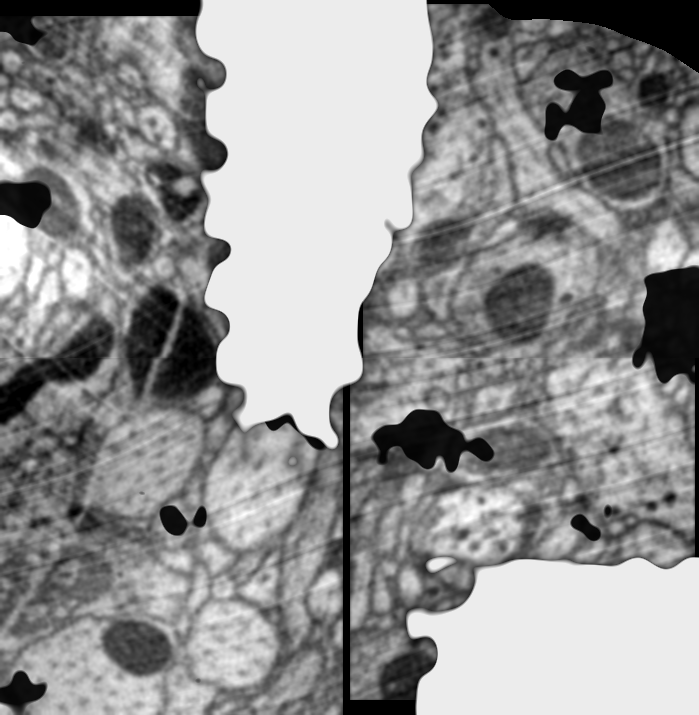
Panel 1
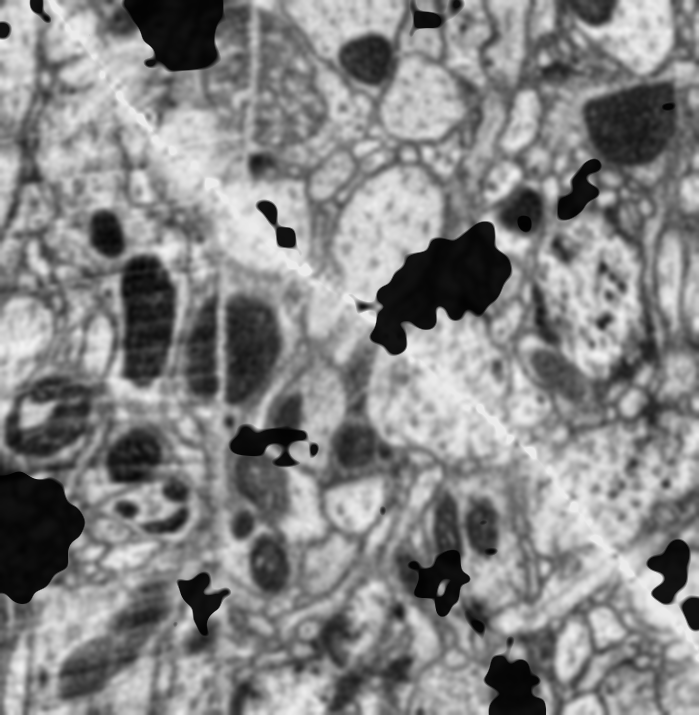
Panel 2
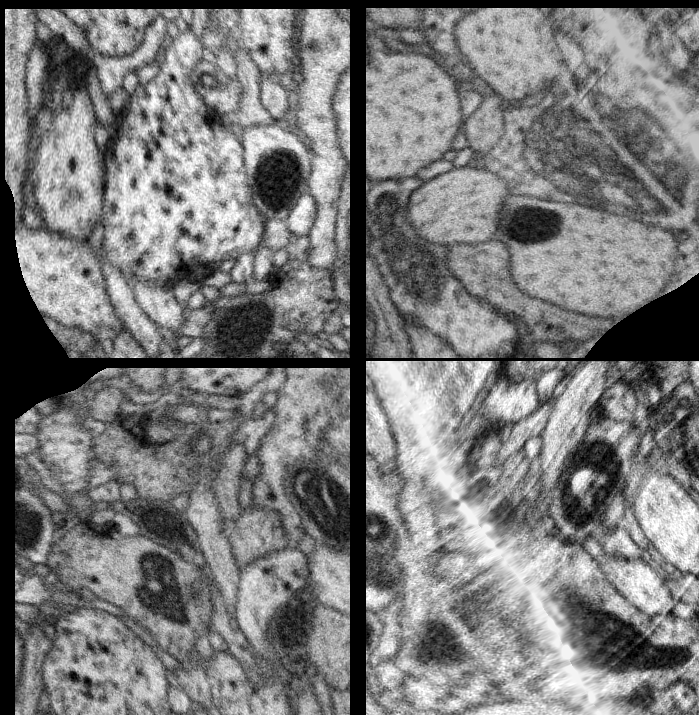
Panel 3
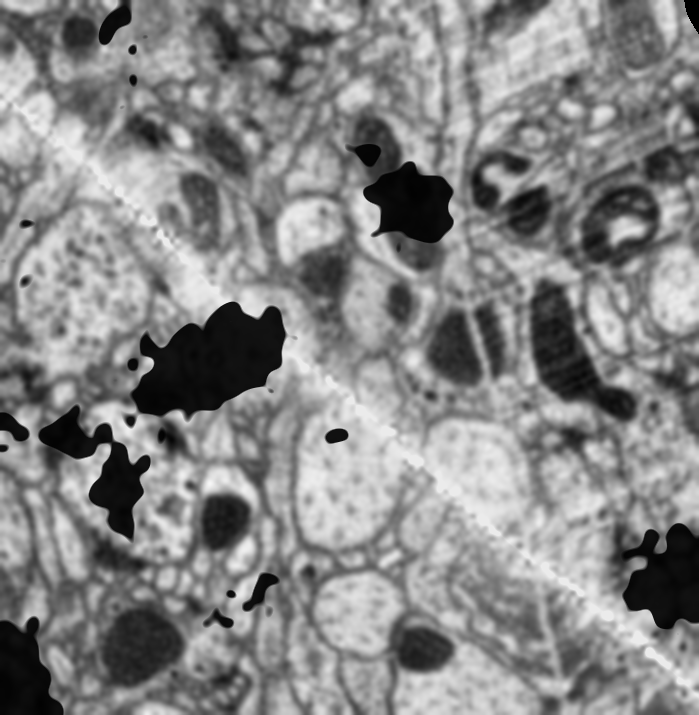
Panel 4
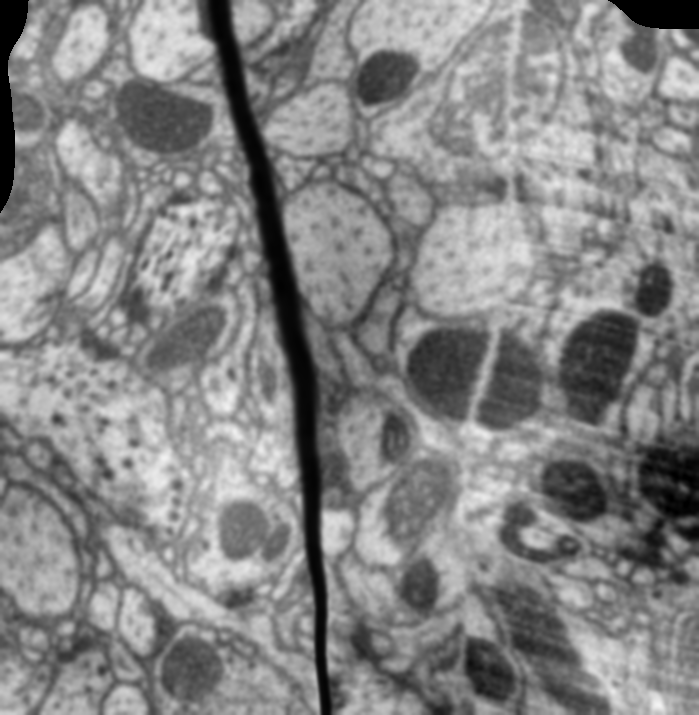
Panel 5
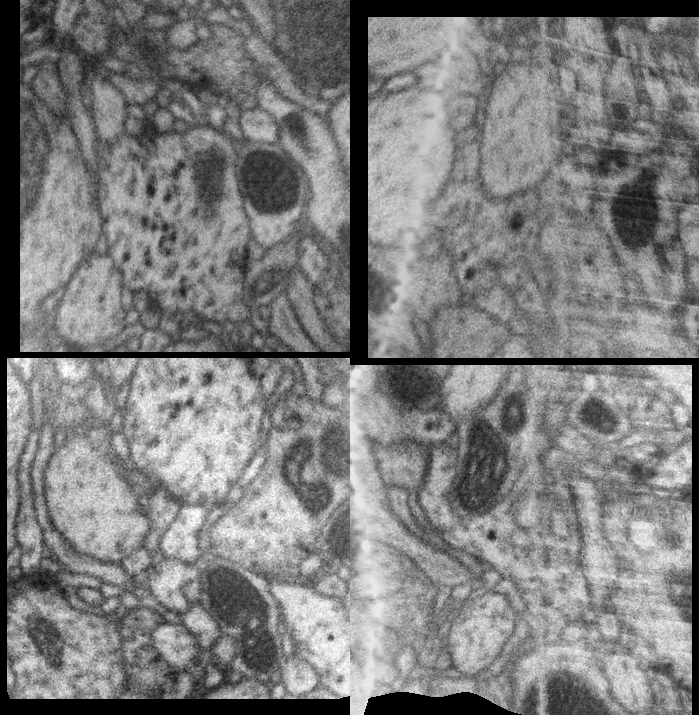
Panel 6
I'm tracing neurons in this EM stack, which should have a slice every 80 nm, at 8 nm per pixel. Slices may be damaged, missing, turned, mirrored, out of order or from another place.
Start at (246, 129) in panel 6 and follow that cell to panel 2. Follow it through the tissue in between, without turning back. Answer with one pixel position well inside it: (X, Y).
(499, 183)

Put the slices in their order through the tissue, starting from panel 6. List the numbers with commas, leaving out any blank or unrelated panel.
6, 3, 4, 2, 5, 1

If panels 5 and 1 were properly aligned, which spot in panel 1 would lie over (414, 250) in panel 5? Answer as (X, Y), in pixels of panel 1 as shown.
(187, 481)

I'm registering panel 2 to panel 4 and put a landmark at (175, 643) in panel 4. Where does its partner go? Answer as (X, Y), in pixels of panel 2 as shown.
(599, 116)

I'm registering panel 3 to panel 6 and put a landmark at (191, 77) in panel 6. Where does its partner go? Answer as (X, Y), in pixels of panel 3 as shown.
(271, 293)

